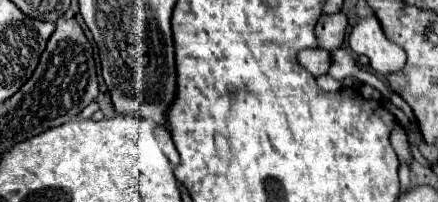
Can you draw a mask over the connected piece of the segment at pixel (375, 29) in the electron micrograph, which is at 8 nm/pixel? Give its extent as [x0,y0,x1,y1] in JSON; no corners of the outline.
[348,16,406,78]

